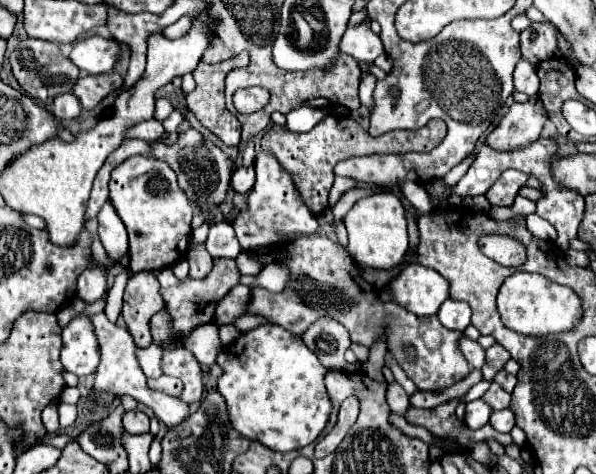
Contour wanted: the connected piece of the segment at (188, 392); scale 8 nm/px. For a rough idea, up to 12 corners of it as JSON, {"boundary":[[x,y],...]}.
{"boundary":[[185,348],[163,350],[161,370],[183,382],[181,400],[199,404],[203,370]]}

